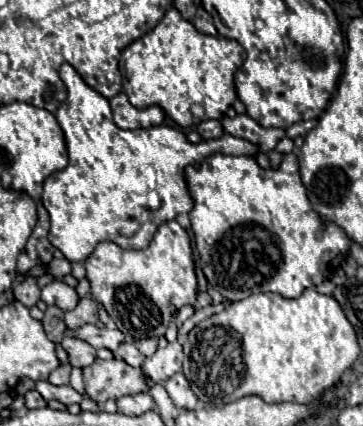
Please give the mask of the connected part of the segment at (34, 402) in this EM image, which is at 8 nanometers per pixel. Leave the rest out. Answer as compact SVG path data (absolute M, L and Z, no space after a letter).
M29 390L29 392L25 392L25 406L27 408L45 408L47 402L43 400L43 396L37 390Z

